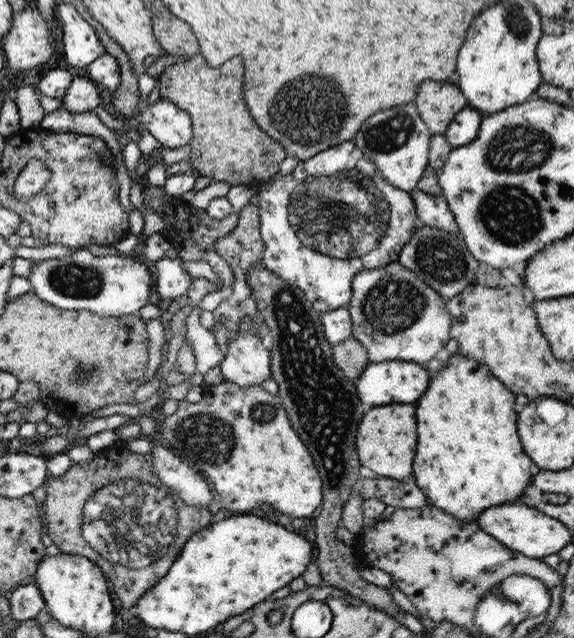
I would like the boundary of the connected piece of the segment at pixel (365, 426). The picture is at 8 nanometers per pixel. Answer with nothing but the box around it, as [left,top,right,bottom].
[355,403,415,479]

